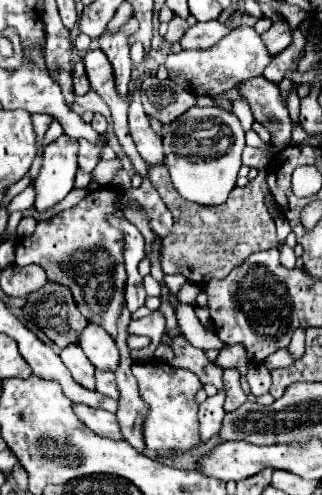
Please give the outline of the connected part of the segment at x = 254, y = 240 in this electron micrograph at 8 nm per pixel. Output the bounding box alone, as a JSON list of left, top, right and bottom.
[150,165,280,285]

